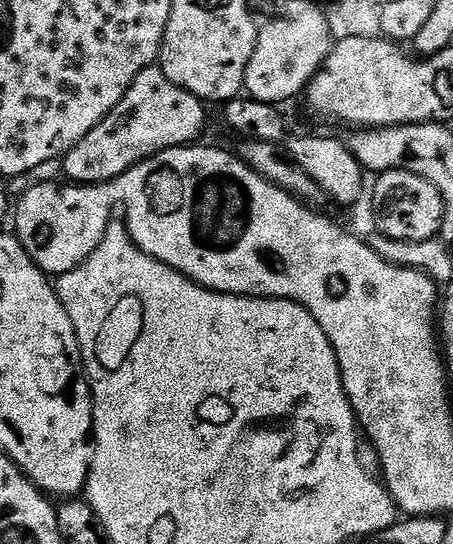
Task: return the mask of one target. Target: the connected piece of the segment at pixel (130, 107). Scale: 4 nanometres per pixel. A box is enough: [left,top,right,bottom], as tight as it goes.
[61,67,207,185]

